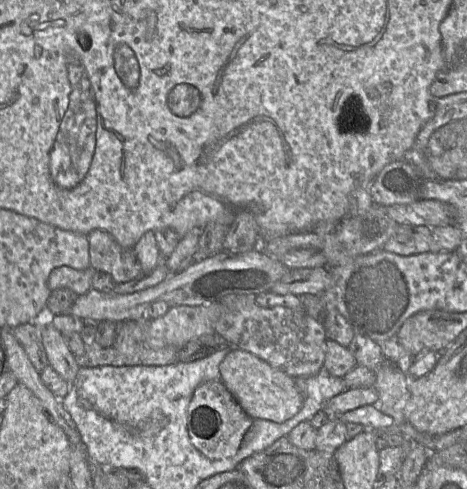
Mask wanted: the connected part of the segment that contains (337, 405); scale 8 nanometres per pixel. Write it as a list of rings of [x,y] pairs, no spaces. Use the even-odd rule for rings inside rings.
[[[373,387],[347,389],[345,392],[329,399],[322,410],[329,419],[338,418],[342,414],[362,406],[372,405],[378,401],[379,395]]]

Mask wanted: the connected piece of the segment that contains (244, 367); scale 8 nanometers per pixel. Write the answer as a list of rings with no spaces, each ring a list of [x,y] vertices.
[[[233,348],[219,365],[221,380],[241,408],[253,419],[283,423],[292,418],[302,407],[304,399],[295,378],[276,369],[256,355]]]

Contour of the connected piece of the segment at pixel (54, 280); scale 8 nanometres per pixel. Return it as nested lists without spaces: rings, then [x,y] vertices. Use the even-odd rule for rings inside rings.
[[[69,266],[55,268],[48,277],[48,288],[53,291],[58,288],[67,288],[80,296],[92,289],[92,276],[95,269],[76,270]]]

